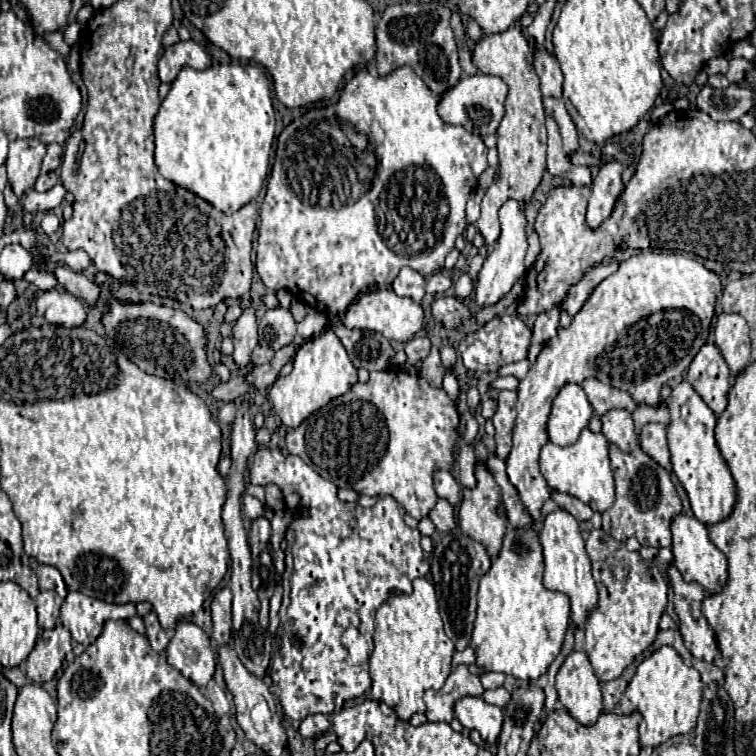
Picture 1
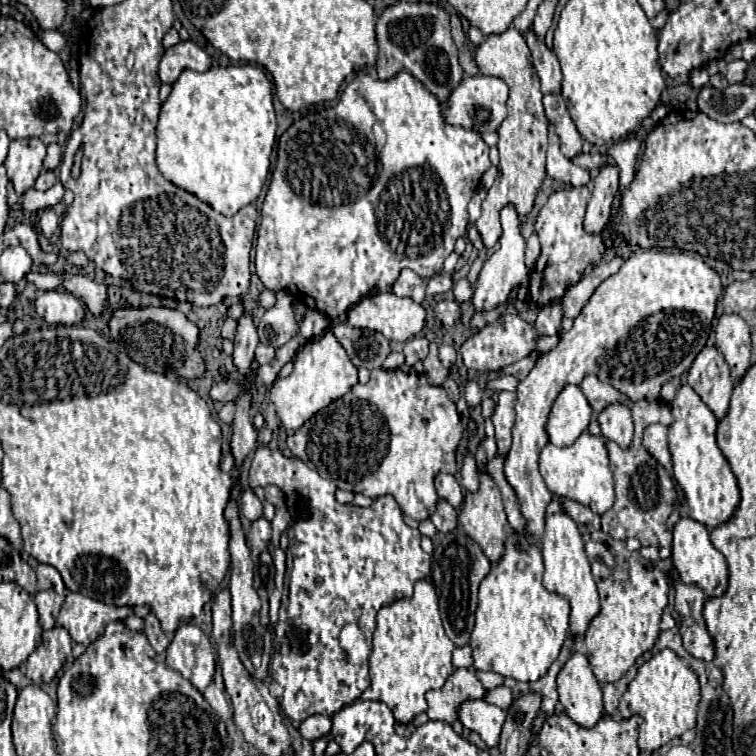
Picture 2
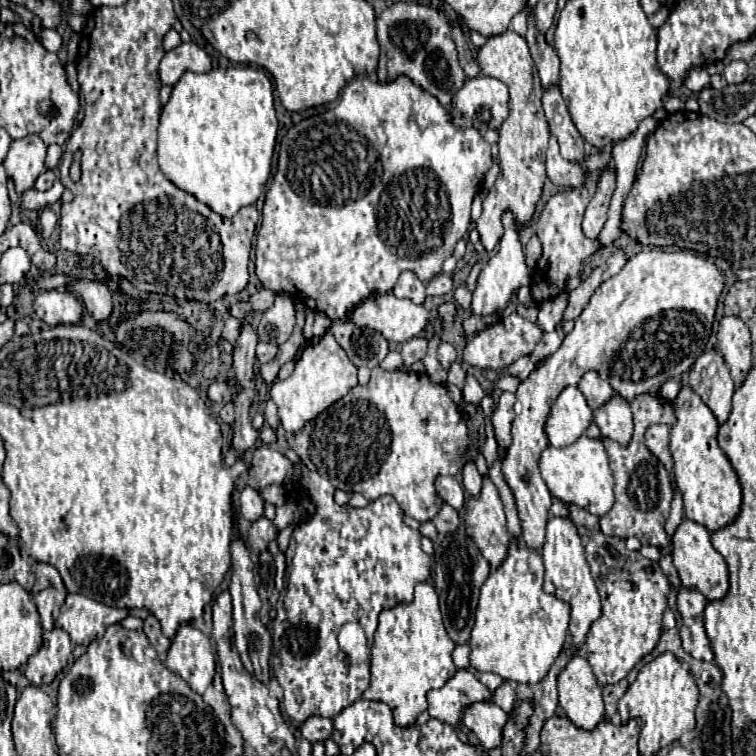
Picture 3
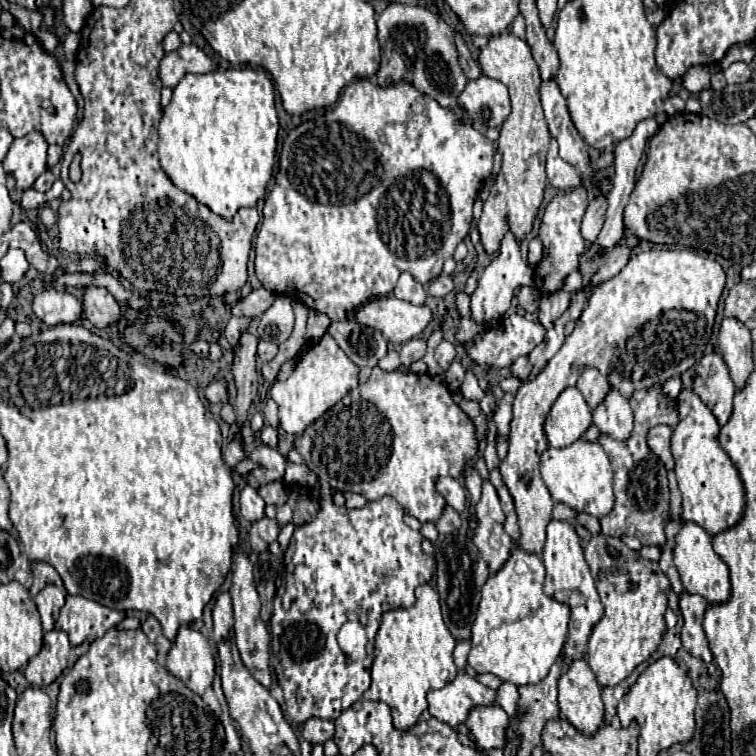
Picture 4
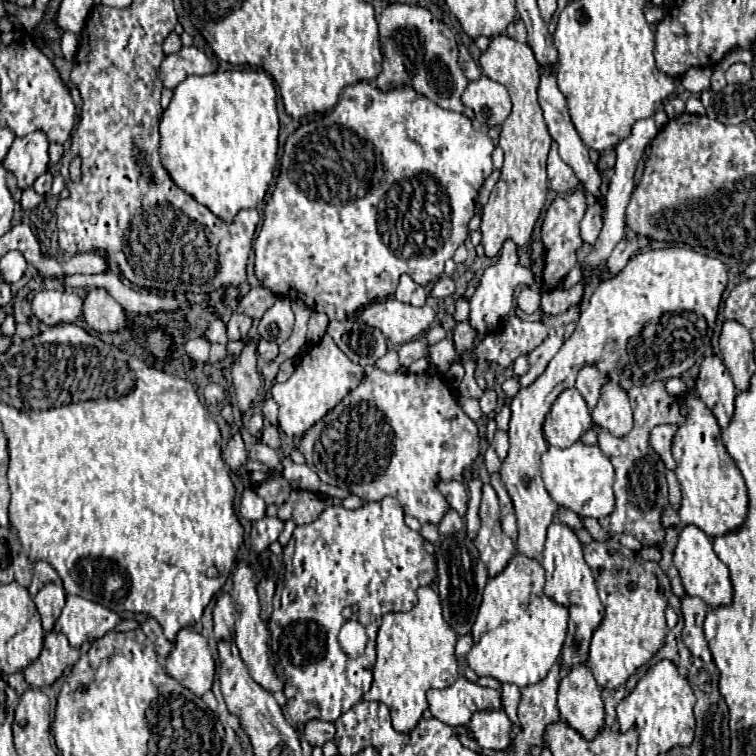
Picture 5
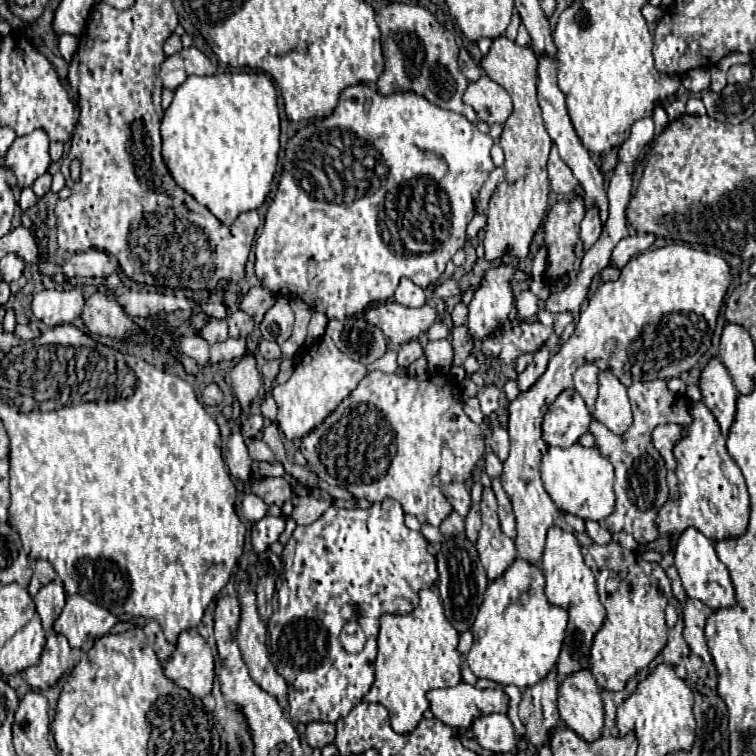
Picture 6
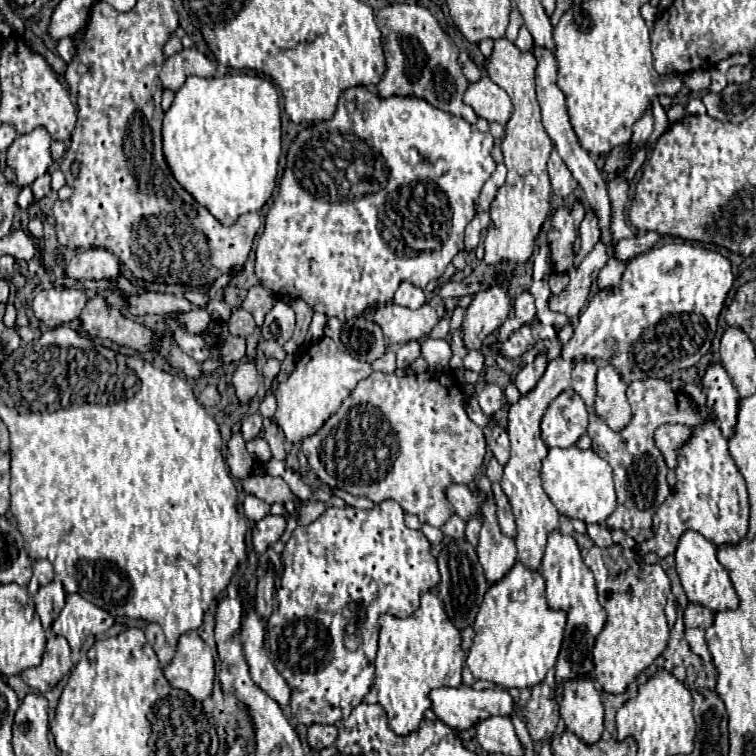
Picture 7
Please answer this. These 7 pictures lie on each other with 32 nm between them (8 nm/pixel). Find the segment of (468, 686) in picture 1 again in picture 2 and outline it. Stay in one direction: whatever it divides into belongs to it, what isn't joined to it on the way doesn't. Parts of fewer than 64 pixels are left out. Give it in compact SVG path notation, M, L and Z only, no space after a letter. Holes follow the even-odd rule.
M458 668L440 690L426 692L428 702L426 714L430 716L430 720L442 720L454 724L458 720L460 704L468 700L482 700L486 698L486 692L488 690L472 672L468 672L466 668Z

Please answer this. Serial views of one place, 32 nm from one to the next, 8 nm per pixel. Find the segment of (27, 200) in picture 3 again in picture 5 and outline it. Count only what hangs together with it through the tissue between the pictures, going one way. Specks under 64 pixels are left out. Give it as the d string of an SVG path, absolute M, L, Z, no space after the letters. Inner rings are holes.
M26 188L26 190L22 192L22 200L20 200L20 204L22 204L24 210L30 210L30 208L36 208L42 200L44 200L44 196L36 194L32 188Z

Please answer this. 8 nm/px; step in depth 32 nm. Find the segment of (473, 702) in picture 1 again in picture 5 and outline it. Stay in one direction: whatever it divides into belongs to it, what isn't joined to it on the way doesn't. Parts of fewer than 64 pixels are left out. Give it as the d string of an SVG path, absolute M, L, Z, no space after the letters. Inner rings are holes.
M504 710L496 712L476 712L468 722L476 742L482 748L490 750L510 750L512 748L512 722L508 720Z

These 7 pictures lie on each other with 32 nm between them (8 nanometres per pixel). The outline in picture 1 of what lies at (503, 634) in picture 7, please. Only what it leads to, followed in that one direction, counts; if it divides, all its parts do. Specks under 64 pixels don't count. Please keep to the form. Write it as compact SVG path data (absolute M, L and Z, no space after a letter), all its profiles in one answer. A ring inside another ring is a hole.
M506 528L504 546L492 568L482 576L478 590L478 614L470 646L476 652L476 666L536 682L560 654L568 624L570 600L546 590L542 584L542 546L530 528Z

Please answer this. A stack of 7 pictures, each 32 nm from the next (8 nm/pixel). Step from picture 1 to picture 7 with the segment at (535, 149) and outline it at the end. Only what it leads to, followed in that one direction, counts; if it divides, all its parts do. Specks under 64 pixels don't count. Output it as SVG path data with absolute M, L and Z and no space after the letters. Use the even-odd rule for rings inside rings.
M500 38L494 42L494 52L492 58L486 62L486 68L488 76L512 98L514 114L506 124L506 138L502 140L502 154L508 168L508 178L490 206L490 218L494 222L494 228L490 228L484 238L484 262L488 266L520 266L526 264L532 256L542 224L550 216L552 186L546 172L546 162L552 152L552 140L548 138L540 122L540 106L534 94L536 60L532 52L520 52L512 42Z

